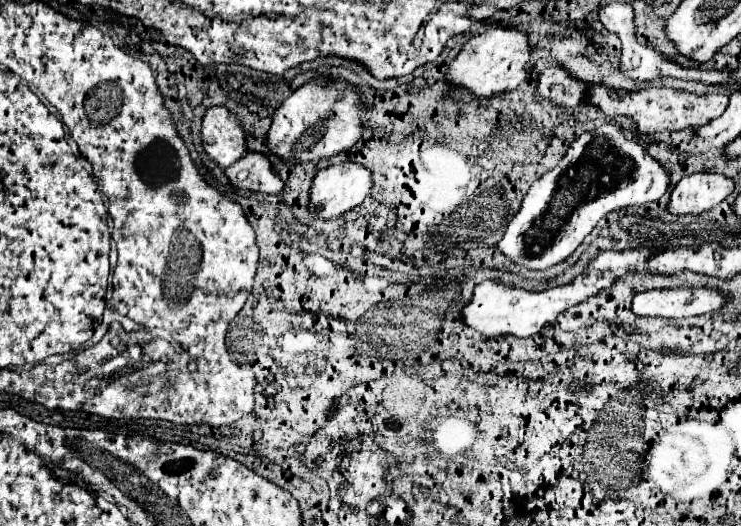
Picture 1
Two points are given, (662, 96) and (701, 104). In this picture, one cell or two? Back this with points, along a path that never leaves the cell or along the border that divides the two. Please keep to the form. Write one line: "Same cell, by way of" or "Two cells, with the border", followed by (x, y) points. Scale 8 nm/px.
Same cell, by way of (682, 99)

